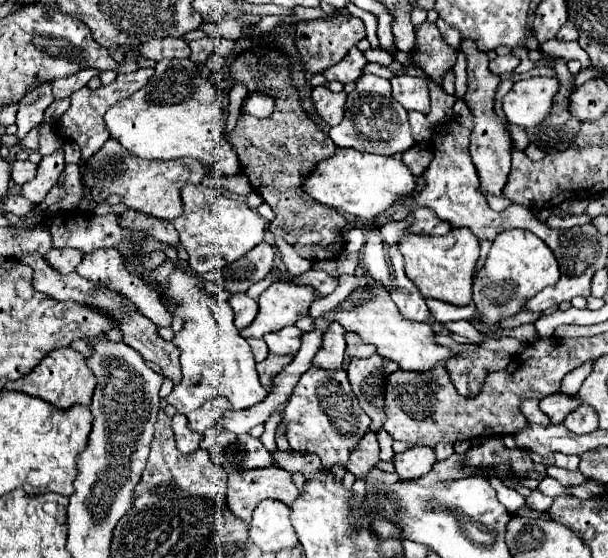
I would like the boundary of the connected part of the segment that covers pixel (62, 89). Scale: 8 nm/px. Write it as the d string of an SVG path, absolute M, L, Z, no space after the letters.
M83 69L83 71L79 71L79 73L75 73L75 75L55 79L55 81L53 81L53 97L55 97L55 99L67 99L73 91L85 87L87 81L89 81L91 77L95 77L95 75L99 75L99 71L95 71L95 69Z

